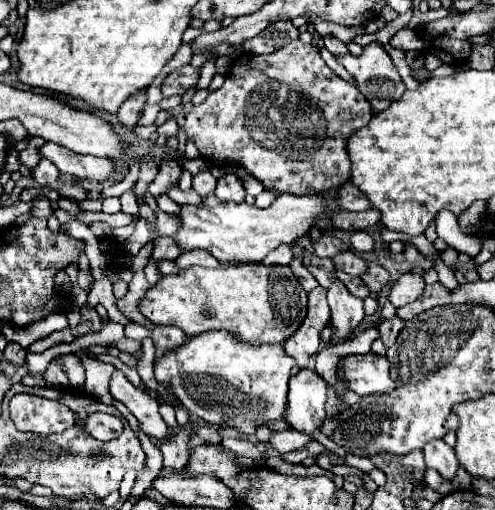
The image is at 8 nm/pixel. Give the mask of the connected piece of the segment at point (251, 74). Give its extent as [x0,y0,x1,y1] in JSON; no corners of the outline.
[155,39,373,195]

